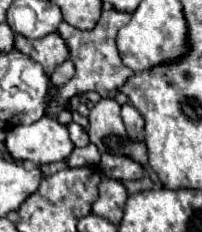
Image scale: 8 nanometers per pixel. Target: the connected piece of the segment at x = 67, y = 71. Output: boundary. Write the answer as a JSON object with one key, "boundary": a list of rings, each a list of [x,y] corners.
{"boundary":[[[68,60],[68,62],[60,64],[60,66],[54,70],[54,74],[50,76],[50,80],[52,80],[54,86],[64,86],[72,76],[74,76],[74,64]]]}

